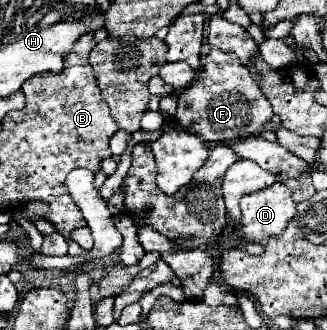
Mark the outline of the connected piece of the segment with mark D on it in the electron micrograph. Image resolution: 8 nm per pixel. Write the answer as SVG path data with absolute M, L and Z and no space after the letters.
M272 184L266 190L244 196L240 200L240 208L240 242L262 242L280 236L288 222L296 216L292 190L284 184Z

